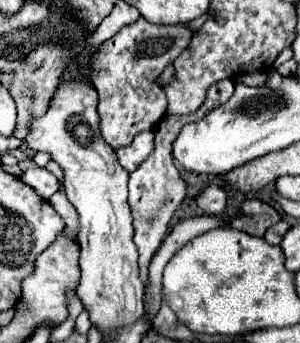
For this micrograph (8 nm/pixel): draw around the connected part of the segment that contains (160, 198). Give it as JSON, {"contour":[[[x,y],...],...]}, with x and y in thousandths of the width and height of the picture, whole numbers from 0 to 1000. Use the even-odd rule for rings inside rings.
{"contour":[[[747,230],[747,236],[727,236],[720,248],[707,248],[693,259],[687,294],[653,329],[640,329],[640,335],[547,335],[513,376],[520,429],[513,429],[507,452],[453,499],[433,504],[427,592],[440,609],[440,633],[447,633],[447,708],[467,732],[460,773],[467,773],[467,819],[480,837],[493,837],[493,819],[500,819],[500,808],[493,808],[500,761],[520,743],[527,720],[540,714],[540,691],[560,673],[560,650],[567,650],[580,615],[593,609],[593,598],[620,574],[620,557],[613,557],[620,539],[613,539],[600,499],[587,493],[580,464],[573,464],[573,411],[593,399],[593,388],[613,364],[627,364],[640,353],[667,353],[667,341],[680,341],[680,329],[693,329],[693,318],[720,318],[720,306],[747,306],[747,294],[760,294],[773,283],[773,271],[780,271],[780,242],[767,230]]]}

